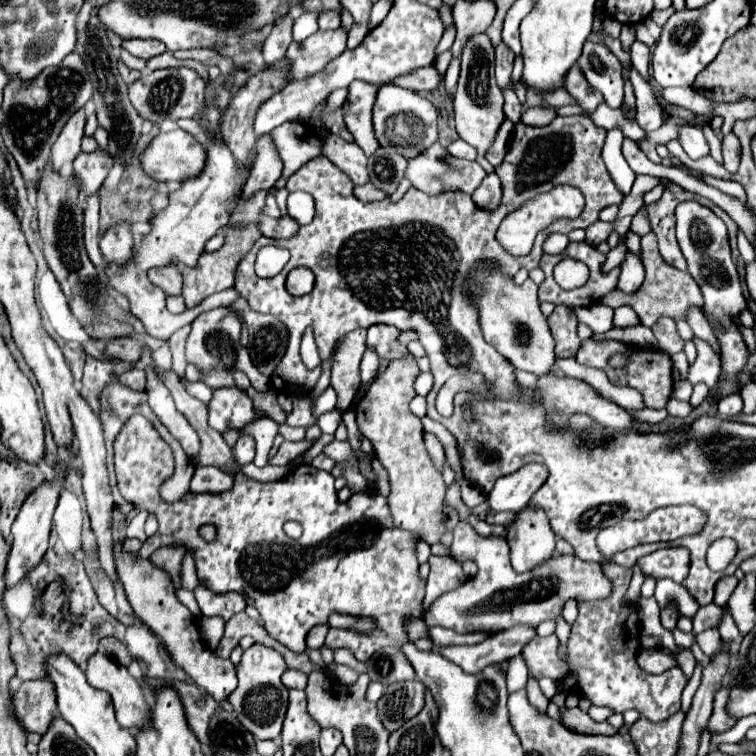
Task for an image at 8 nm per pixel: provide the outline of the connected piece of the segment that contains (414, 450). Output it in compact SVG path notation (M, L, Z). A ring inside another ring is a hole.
M405 356L403 360L394 360L373 384L373 408L371 400L367 406L365 420L357 420L359 430L365 438L373 442L375 454L389 472L391 494L389 508L393 512L395 526L415 532L427 544L435 544L441 540L445 532L445 482L441 474L435 470L427 448L423 444L423 426L421 420L409 410L409 402L417 396L413 382L419 376L419 368L413 356ZM371 410L371 412L369 412Z

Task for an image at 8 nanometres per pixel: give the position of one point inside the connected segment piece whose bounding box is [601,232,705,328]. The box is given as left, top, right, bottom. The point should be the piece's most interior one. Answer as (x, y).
(666, 291)

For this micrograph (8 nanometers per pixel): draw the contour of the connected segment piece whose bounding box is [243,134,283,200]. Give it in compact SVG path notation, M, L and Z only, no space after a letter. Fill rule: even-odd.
M269 134L259 138L255 152L257 152L257 160L255 160L251 176L249 176L249 180L243 188L243 198L245 200L249 200L259 190L273 188L273 184L281 176L281 168L283 168Z

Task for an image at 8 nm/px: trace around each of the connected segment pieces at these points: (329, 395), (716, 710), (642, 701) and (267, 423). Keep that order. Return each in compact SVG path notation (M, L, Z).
M329 386L329 388L325 388L325 392L321 396L317 396L315 408L313 408L313 418L317 420L323 412L331 412L333 408L335 408L335 390Z
M721 688L713 702L713 716L709 720L709 732L725 732L735 724L731 716L729 718L725 716L725 702L727 702L727 688Z
M613 562L601 564L601 568L611 578L613 592L605 600L579 602L579 618L575 620L569 638L569 660L559 658L557 654L559 640L555 636L533 638L523 648L523 658L527 662L527 668L537 680L543 676L553 680L575 676L581 696L587 696L595 706L607 706L615 712L625 712L635 708L641 712L641 716L645 716L651 722L667 720L681 708L681 692L687 684L687 676L677 666L659 676L641 674L635 658L637 650L640 649L639 628L635 628L637 606L635 604L621 606L633 570Z
M263 418L263 420L257 420L255 424L251 424L251 426L245 426L241 432L247 432L247 434L251 434L251 436L255 436L257 440L257 456L255 456L255 466L259 466L259 468L263 468L265 464L267 464L267 460L269 460L269 448L271 448L271 444L273 444L273 438L277 435L277 430L279 430L279 426L277 426L277 422L273 422L273 420L269 420L269 418Z

